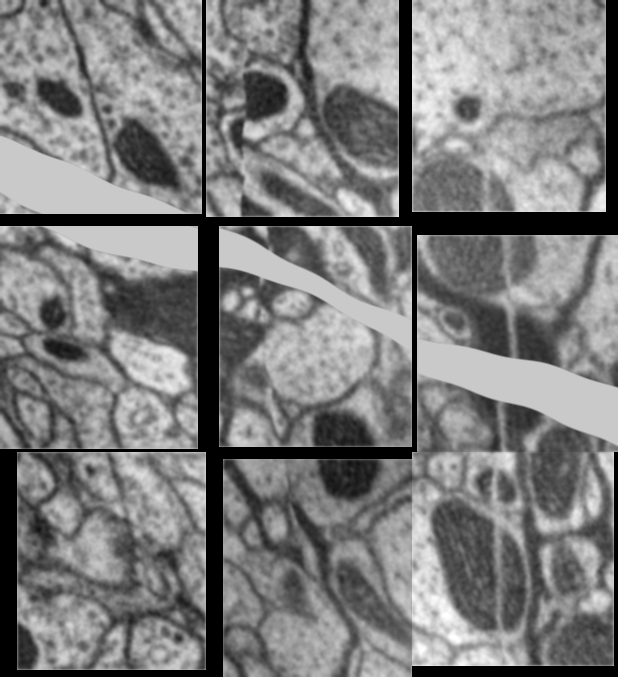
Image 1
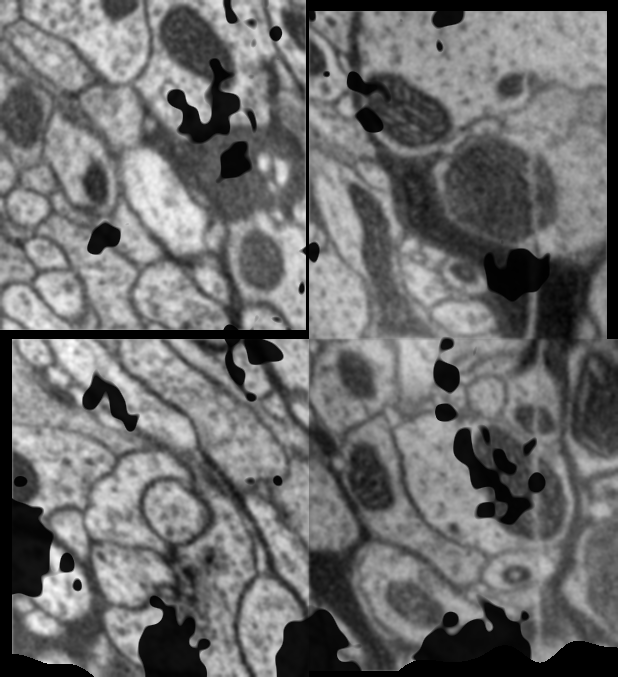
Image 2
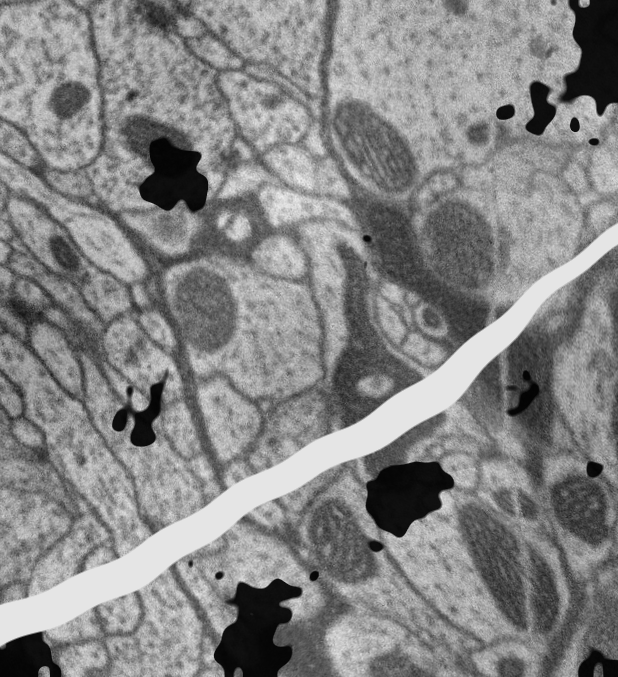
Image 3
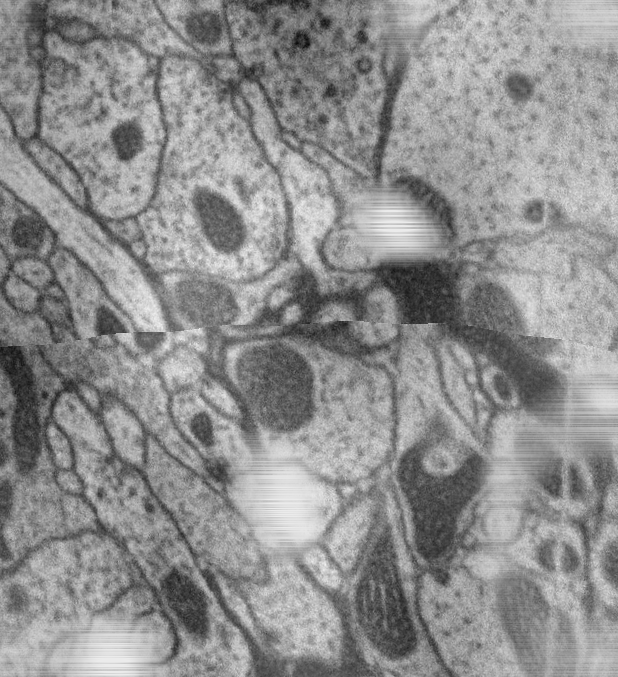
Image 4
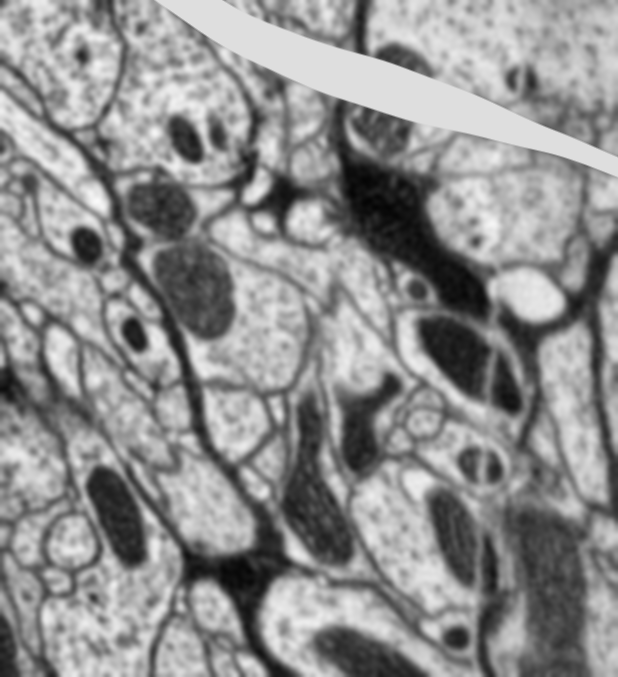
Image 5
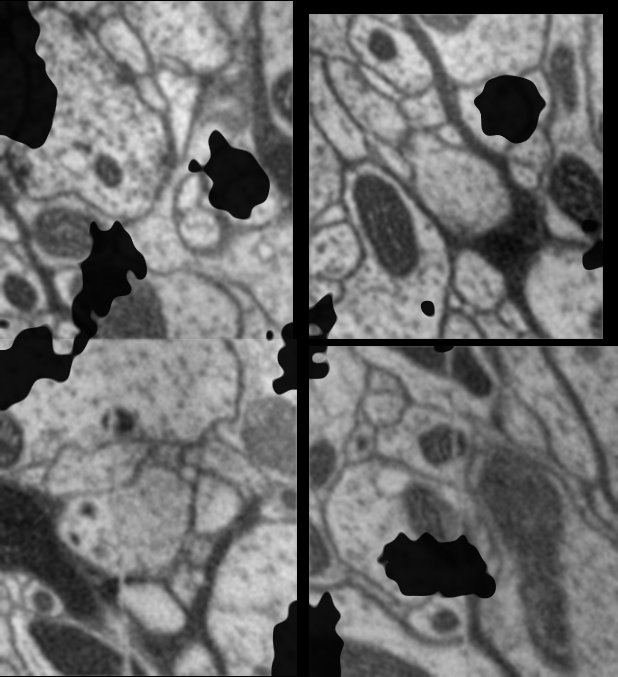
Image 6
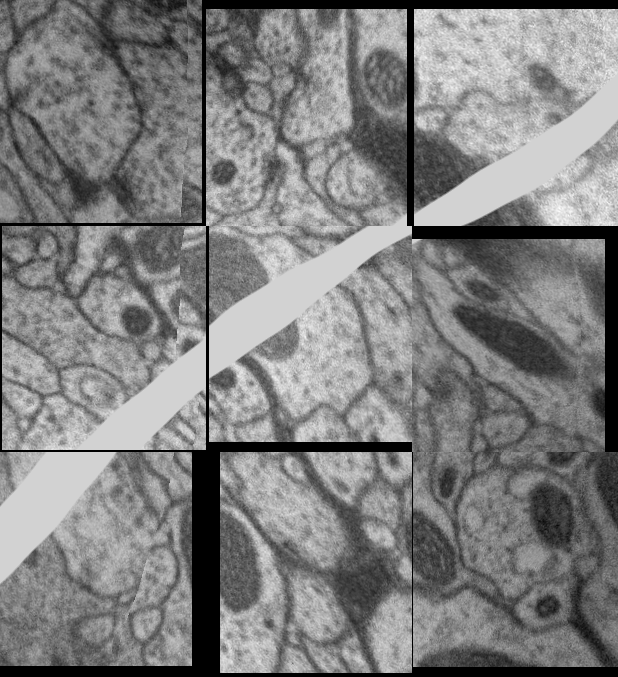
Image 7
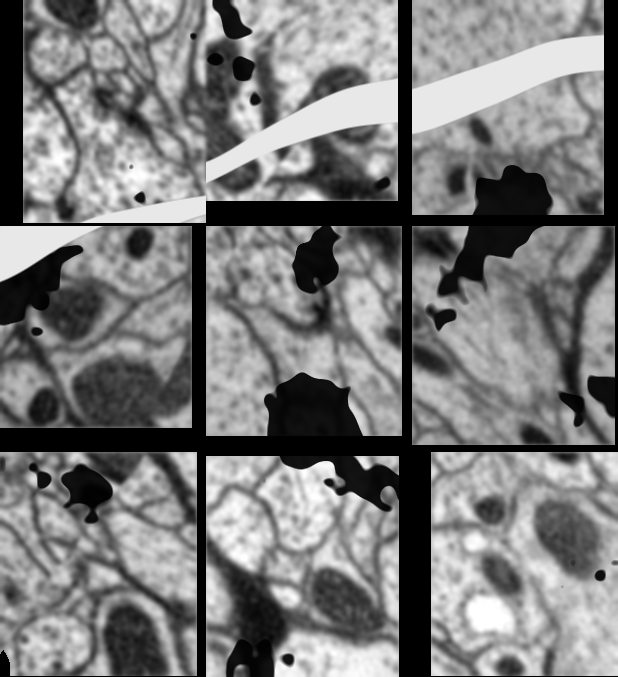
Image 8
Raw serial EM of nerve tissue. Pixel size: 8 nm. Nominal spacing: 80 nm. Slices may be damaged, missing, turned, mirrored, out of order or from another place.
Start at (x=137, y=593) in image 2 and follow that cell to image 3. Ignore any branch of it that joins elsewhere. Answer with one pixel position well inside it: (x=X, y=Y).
(x=75, y=662)

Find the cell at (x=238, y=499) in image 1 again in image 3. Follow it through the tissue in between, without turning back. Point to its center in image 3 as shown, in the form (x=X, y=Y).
(x=178, y=424)

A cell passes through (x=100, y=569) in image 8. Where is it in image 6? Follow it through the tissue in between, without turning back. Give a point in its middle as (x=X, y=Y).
(x=349, y=140)

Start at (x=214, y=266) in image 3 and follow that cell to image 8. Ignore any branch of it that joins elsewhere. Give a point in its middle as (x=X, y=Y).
(x=210, y=400)

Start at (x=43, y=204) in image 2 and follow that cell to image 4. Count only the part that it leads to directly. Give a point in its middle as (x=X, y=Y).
(x=22, y=296)

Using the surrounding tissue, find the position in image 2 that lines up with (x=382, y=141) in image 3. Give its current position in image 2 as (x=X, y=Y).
(x=411, y=103)

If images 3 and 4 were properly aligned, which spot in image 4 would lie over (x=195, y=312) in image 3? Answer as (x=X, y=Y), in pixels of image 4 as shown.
(x=278, y=391)

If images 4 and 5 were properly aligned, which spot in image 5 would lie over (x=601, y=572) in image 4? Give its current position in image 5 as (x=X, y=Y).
(x=526, y=484)

